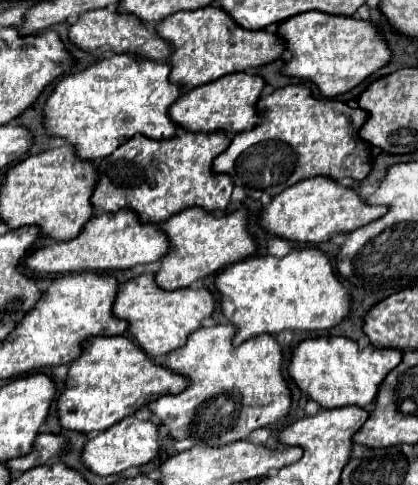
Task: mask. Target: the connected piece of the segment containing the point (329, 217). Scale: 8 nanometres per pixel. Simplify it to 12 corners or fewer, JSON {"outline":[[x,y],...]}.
{"outline":[[317,176],[261,208],[273,236],[321,244],[381,218],[351,188]]}

